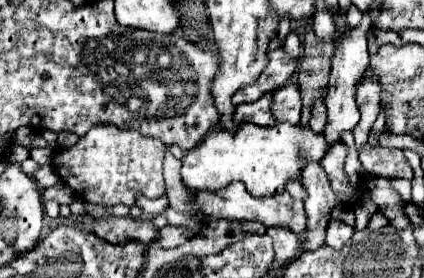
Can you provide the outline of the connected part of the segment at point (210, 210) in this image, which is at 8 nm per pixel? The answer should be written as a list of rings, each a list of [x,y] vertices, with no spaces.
[[[232,182],[220,190],[200,190],[194,194],[194,202],[198,204],[198,212],[204,216],[204,220],[208,218],[226,218],[226,220],[256,220],[260,224],[274,226],[274,224],[282,224],[288,226],[298,238],[306,236],[306,216],[304,216],[304,202],[302,200],[292,200],[292,196],[288,192],[282,192],[278,196],[262,196],[256,198],[252,196],[246,186],[242,186],[242,182]]]

